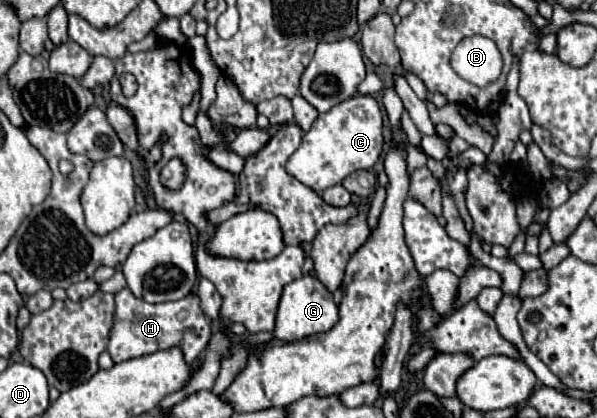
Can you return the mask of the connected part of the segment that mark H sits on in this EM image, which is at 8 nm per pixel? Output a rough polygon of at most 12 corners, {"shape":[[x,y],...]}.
{"shape":[[194,293],[150,305],[114,295],[108,353],[122,363],[180,347],[192,363],[212,335]]}

